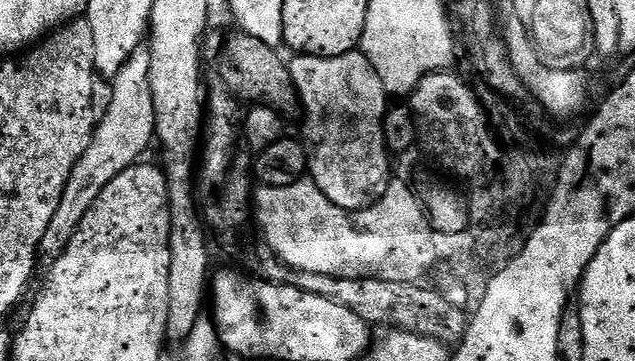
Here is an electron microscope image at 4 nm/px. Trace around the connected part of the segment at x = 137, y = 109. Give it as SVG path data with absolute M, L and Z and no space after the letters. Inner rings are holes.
M146 46L138 49L121 65L115 78L110 80L111 100L105 115L101 117L91 132L91 143L85 153L73 165L61 201L57 201L57 213L41 237L40 252L58 253L66 249L73 233L81 225L85 213L97 201L101 189L113 177L117 177L126 167L134 167L144 158L143 150L152 146L155 131L155 110L152 109L151 90L149 89L149 53Z

